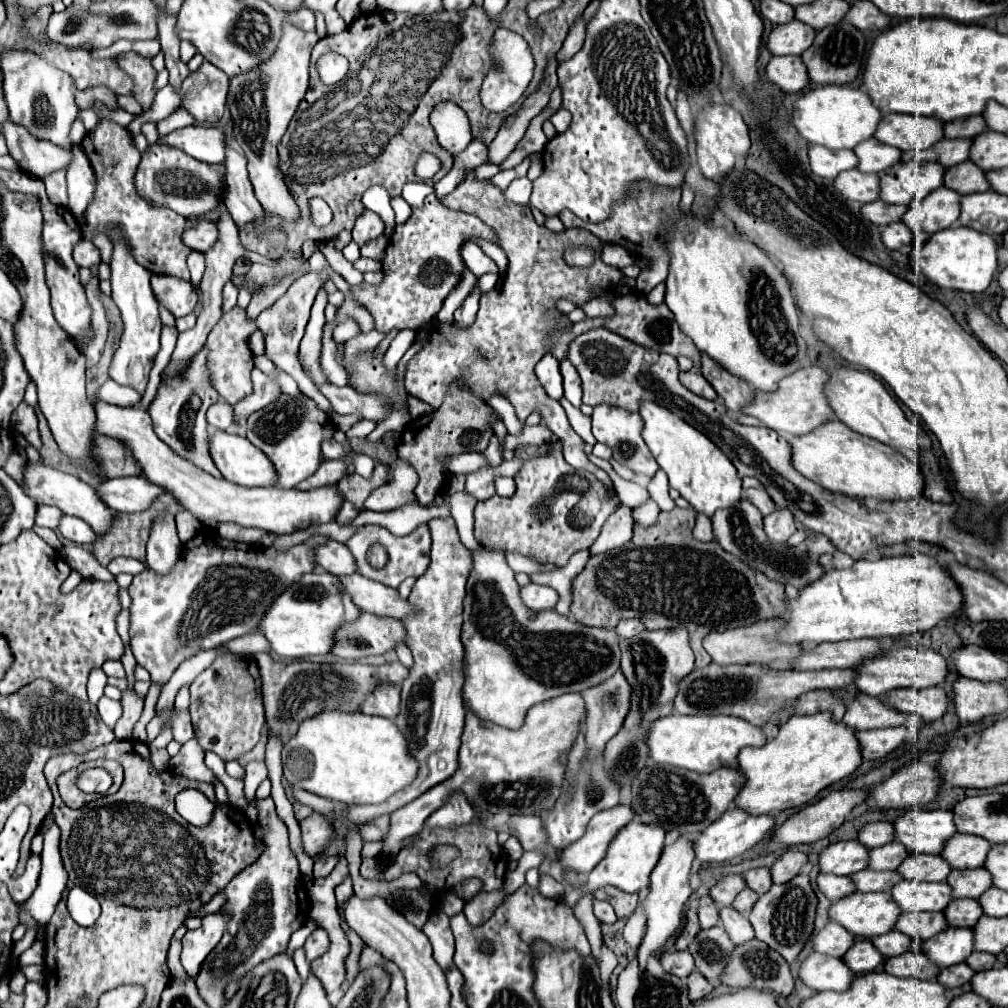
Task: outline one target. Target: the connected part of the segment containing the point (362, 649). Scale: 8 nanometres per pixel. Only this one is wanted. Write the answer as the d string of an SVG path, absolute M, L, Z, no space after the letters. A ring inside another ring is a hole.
M373 612L359 614L359 620L343 624L335 634L335 646L331 654L343 660L359 660L373 654L385 654L393 650L397 642L405 642L403 624L399 620L379 618Z

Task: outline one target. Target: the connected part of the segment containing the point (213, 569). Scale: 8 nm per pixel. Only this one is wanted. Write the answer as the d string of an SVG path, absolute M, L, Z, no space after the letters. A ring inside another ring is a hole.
M209 530L199 532L193 540L185 544L185 552L181 560L167 576L153 574L149 568L133 576L133 582L129 586L129 596L131 596L129 636L131 636L131 650L137 658L137 664L151 674L151 682L165 684L175 672L175 668L183 660L197 654L199 650L209 650L227 640L253 632L257 628L255 624L259 624L259 620L271 606L273 598L279 596L289 584L299 580L305 572L313 570L315 560L311 552L317 544L323 542L327 540L317 536L287 552L275 552L273 548L257 548L243 542L223 540L217 532L209 532Z

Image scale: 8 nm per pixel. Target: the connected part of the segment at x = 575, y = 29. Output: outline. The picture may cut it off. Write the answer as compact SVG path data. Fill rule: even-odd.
M579 16L579 20L575 20L575 24L571 26L571 32L567 34L567 40L563 42L563 48L557 52L559 54L557 60L563 62L565 58L571 58L571 54L575 54L581 48L583 40L585 40L585 20L583 16Z

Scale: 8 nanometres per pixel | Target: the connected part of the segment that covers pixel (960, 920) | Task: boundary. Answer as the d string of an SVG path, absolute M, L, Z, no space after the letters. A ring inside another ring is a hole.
M953 900L945 910L949 926L973 928L975 922L983 916L983 908L977 900Z

